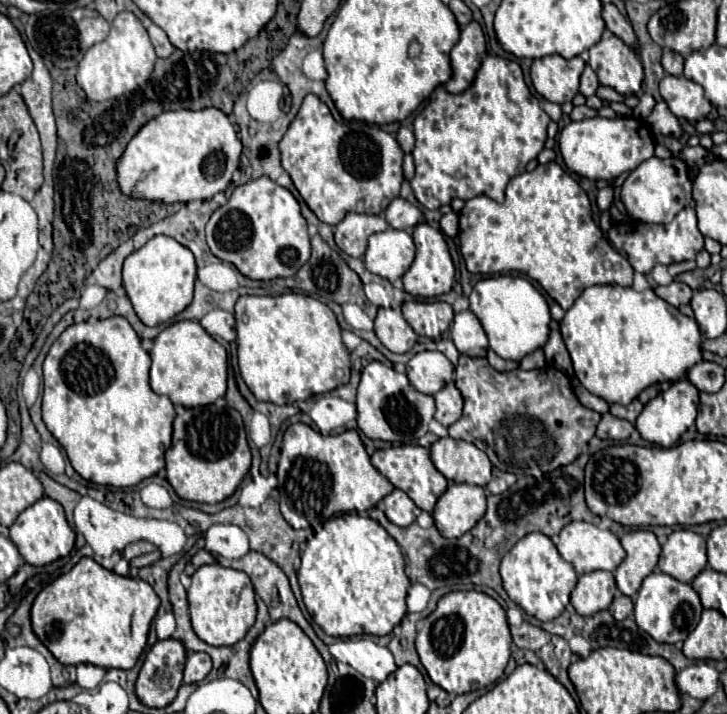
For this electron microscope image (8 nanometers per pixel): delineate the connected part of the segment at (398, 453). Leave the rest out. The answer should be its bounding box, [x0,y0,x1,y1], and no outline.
[371,445,449,513]

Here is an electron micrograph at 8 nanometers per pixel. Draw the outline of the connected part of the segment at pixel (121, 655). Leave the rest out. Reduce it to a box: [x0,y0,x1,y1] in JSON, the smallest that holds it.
[31,557,159,669]

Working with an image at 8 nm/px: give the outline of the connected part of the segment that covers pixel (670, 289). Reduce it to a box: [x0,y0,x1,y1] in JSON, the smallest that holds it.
[655,281,693,307]

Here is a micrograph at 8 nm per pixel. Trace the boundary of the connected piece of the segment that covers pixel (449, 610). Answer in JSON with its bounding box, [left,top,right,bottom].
[417,591,511,693]

